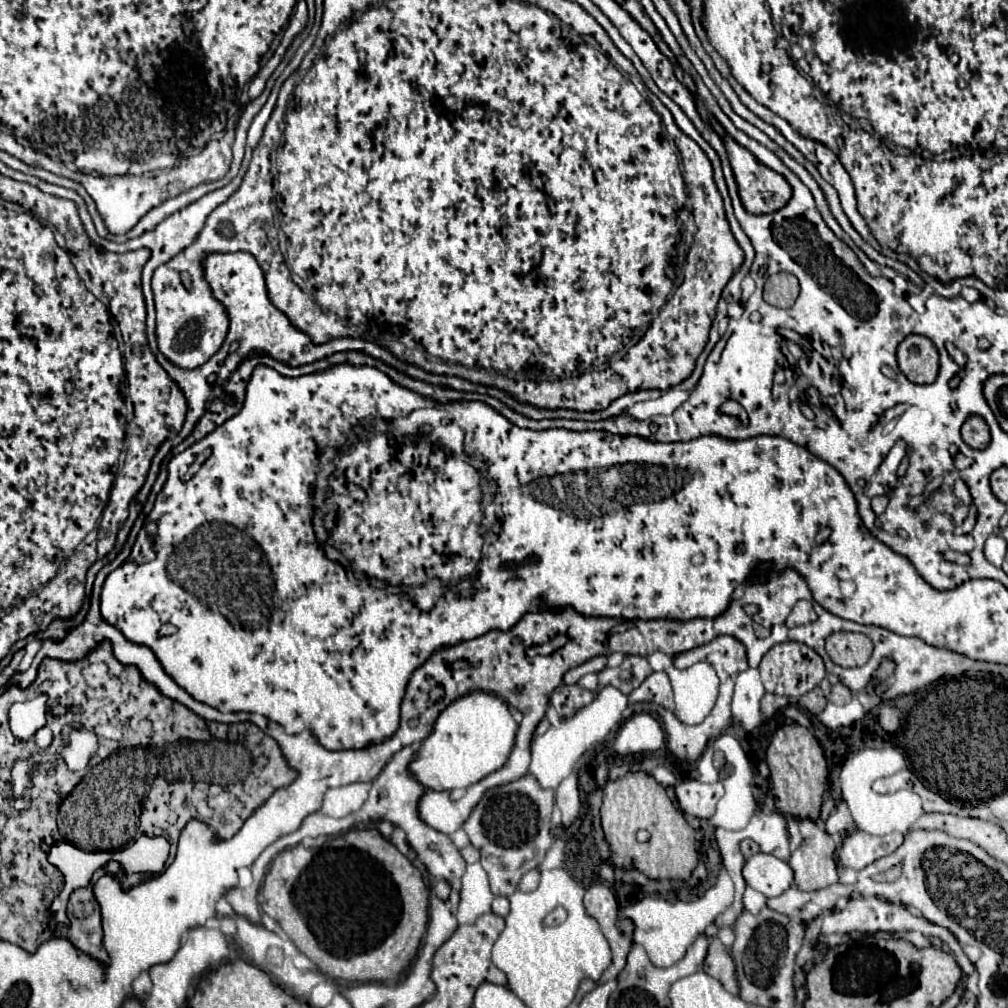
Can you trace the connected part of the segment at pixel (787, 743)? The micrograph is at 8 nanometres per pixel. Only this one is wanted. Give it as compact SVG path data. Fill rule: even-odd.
M801 725L779 727L767 747L767 765L771 769L771 793L777 811L795 819L817 821L827 785L827 761L813 733Z

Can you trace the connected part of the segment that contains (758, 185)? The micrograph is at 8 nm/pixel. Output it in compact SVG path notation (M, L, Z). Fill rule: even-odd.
M707 117L707 123L715 129L715 133L721 137L725 149L727 149L727 155L729 155L729 163L733 167L733 173L735 173L735 181L737 181L737 187L739 187L739 197L741 197L741 203L743 207L749 211L749 213L755 213L755 215L761 215L761 213L773 213L773 211L779 211L789 199L791 199L791 187L789 183L775 171L771 171L769 167L763 167L761 163L755 163L755 157L745 149L741 147L739 143L735 143L727 131L723 131L721 123L715 119L715 117Z

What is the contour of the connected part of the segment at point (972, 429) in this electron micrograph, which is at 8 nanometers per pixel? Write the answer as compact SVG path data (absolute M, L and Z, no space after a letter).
M971 415L963 427L961 427L961 437L963 441L973 447L973 449L983 449L987 447L987 443L991 441L991 435L989 435L989 427L985 423L983 417L979 415Z

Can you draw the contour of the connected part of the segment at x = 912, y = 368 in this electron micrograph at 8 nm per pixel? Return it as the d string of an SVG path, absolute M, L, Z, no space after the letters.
M909 335L897 347L897 363L901 373L913 383L933 383L939 371L939 353L931 339Z

